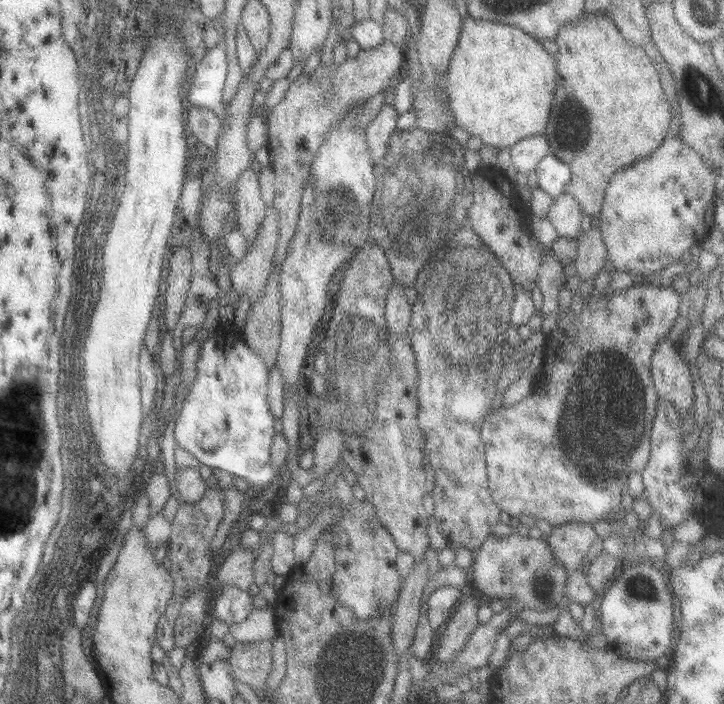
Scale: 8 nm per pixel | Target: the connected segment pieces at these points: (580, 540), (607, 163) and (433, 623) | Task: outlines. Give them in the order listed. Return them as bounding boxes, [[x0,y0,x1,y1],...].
[[543,523,597,574],[543,14,671,218],[426,585,460,639]]

